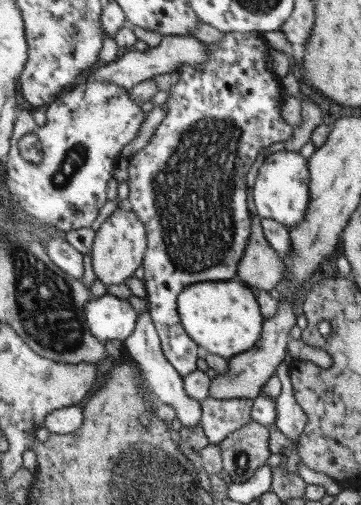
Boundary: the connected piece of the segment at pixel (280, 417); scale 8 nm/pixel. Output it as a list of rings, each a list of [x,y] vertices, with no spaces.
[[[281,362],[274,372],[281,383],[280,394],[275,398],[275,427],[291,441],[288,448],[295,448],[293,443],[303,430],[306,417],[293,399],[291,381],[288,377],[289,365]]]

